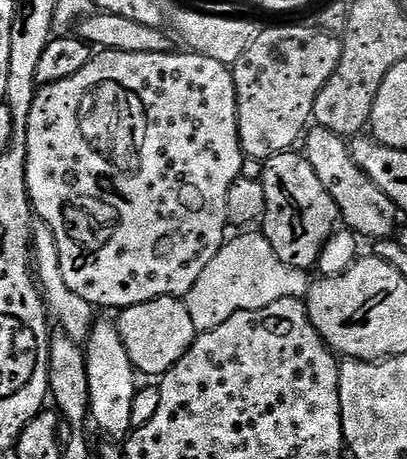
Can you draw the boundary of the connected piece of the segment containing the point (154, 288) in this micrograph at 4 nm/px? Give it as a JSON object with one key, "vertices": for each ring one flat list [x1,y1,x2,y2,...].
{"vertices":[[105,51,93,54,92,59,82,69,78,69,78,73,74,73,74,77,66,77,57,83,49,83,41,86,36,93,34,101,34,109,30,109,30,117,28,118,28,164,26,165,26,185,28,186,28,197,32,201,32,209,35,214,50,227,50,232,54,235,54,241,57,243,58,257,61,259,61,269,66,284,78,294,85,298,88,303,96,309,101,307,116,307,115,309,123,309,125,307,133,307,134,305,142,305,146,301,154,301,158,297,170,297,175,295,183,297,194,285,194,281,198,281,198,277,202,277,202,269,206,269,206,265,210,265,210,261,214,261,214,257,224,248,226,242,226,234,224,230,229,230,230,224,227,215,227,194,230,193,231,186,234,185,242,172,244,163,246,164,246,156,244,150,240,147,240,138,238,137,238,121,236,120,236,90,234,89,234,77,230,70,229,64,214,61,214,57,206,57,195,53,183,53,184,55,176,55,172,51,163,51,162,53,122,53,121,51]]}

